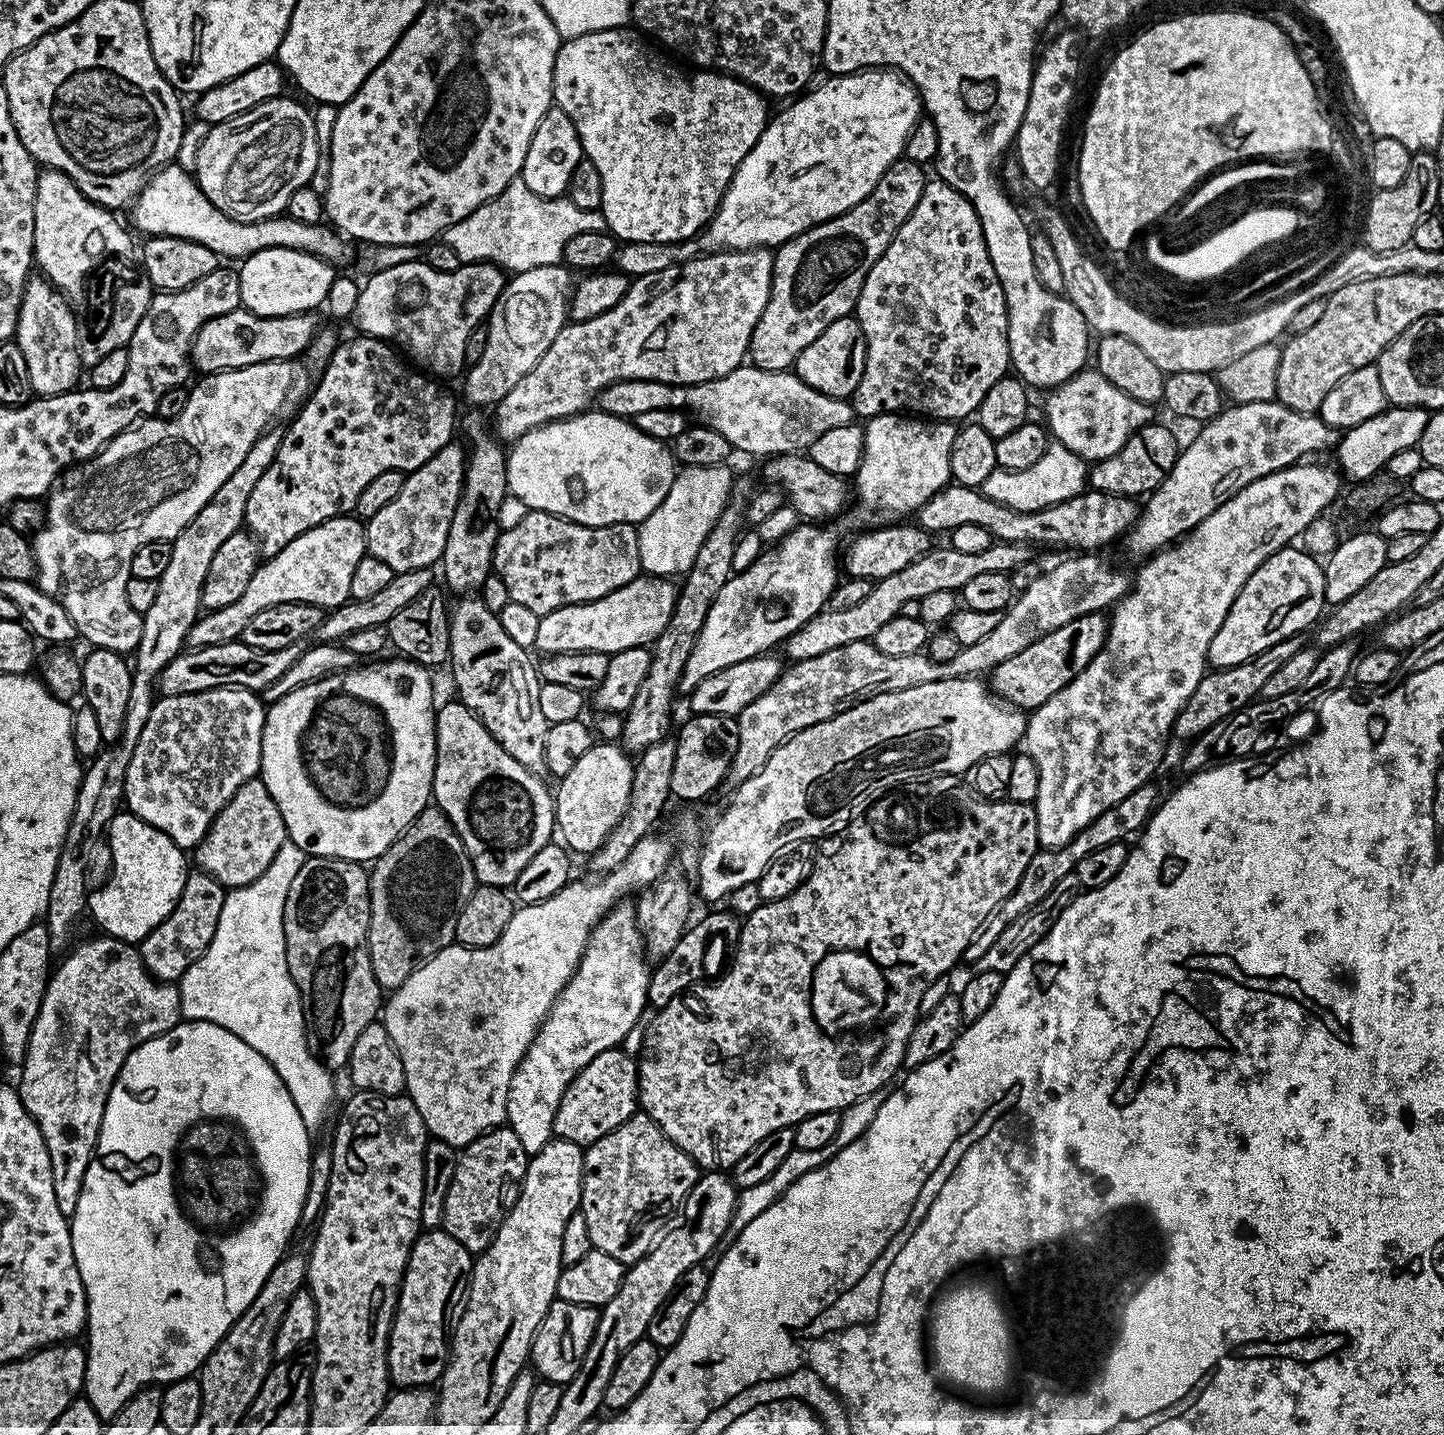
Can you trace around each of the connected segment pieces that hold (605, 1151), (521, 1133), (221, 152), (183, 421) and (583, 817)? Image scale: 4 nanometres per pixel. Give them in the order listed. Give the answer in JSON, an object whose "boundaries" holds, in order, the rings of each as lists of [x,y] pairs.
{"boundaries":[[[[633,1114],[629,1120],[622,1122],[622,1126],[610,1130],[610,1134],[598,1138],[598,1142],[587,1145],[587,1147],[584,1148],[584,1170],[580,1181],[580,1207],[578,1212],[579,1215],[584,1217],[586,1234],[590,1236],[593,1249],[597,1252],[610,1254],[610,1258],[614,1258],[618,1263],[625,1266],[638,1263],[638,1261],[650,1251],[653,1244],[660,1239],[665,1229],[669,1227],[670,1221],[668,1221],[668,1219],[671,1218],[672,1211],[674,1211],[675,1208],[677,1211],[677,1209],[683,1205],[685,1196],[687,1196],[688,1193],[692,1191],[692,1187],[699,1182],[701,1175],[702,1172],[698,1165],[696,1165],[686,1153],[680,1151],[676,1145],[671,1144],[664,1136],[663,1130],[646,1114]]],[[[620,902],[610,907],[589,931],[588,944],[584,948],[574,974],[568,979],[566,986],[544,1017],[540,1031],[532,1039],[528,1053],[520,1059],[514,1078],[510,1082],[510,1094],[506,1102],[508,1115],[506,1124],[514,1130],[514,1134],[518,1134],[518,1142],[522,1142],[522,1150],[529,1154],[542,1150],[542,1146],[546,1146],[548,1141],[553,1139],[554,1114],[570,1082],[583,1068],[590,1066],[590,1062],[594,1062],[598,1054],[623,1045],[624,1039],[630,1034],[632,1028],[641,1023],[640,1015],[643,1014],[644,1008],[649,1007],[650,964],[646,959],[640,928],[636,925],[635,907],[631,903],[624,903],[628,902]]],[[[277,98],[267,100],[258,106],[254,106],[254,110],[246,110],[246,114],[238,114],[238,118],[230,118],[221,124],[211,125],[206,134],[206,138],[202,142],[202,146],[198,146],[198,158],[194,169],[194,179],[200,188],[206,194],[206,198],[218,210],[222,210],[222,214],[229,216],[231,220],[240,220],[244,224],[252,224],[256,220],[265,220],[271,216],[279,216],[285,211],[290,202],[290,194],[294,194],[294,190],[299,188],[307,188],[313,183],[312,175],[316,172],[316,167],[322,164],[322,145],[316,141],[316,121],[311,111],[304,109],[296,100],[284,100],[285,98]]],[[[271,360],[270,362],[258,362],[254,366],[231,368],[225,372],[205,375],[200,378],[196,385],[194,385],[195,383],[191,385],[186,398],[186,406],[182,409],[182,414],[178,414],[178,418],[170,418],[169,420],[141,419],[139,423],[127,428],[125,432],[119,432],[95,456],[69,467],[63,473],[64,493],[62,493],[62,499],[68,503],[68,569],[70,569],[68,572],[68,604],[64,609],[69,618],[72,619],[72,626],[77,637],[81,636],[82,639],[89,640],[89,645],[92,648],[105,648],[121,654],[135,653],[144,629],[144,618],[138,610],[134,610],[134,606],[130,606],[126,602],[126,586],[130,579],[128,567],[134,550],[138,550],[138,546],[157,539],[157,537],[169,542],[175,540],[176,535],[199,514],[202,506],[206,506],[210,502],[210,498],[214,498],[214,494],[218,494],[218,486],[222,486],[222,482],[226,482],[226,478],[230,478],[230,474],[234,474],[234,470],[238,470],[238,466],[242,466],[242,462],[246,458],[246,454],[250,454],[254,442],[269,431],[271,424],[268,423],[283,410],[284,403],[287,402],[288,395],[292,392],[292,383],[296,380],[296,372],[292,366],[294,366],[292,360]]],[[[610,742],[593,743],[592,748],[574,762],[574,770],[559,777],[557,784],[560,785],[554,788],[556,828],[559,835],[561,832],[568,839],[569,849],[581,848],[585,854],[591,854],[612,829],[614,816],[608,813],[608,799],[625,791],[626,777],[630,772],[629,757],[619,747],[614,747]]]]}

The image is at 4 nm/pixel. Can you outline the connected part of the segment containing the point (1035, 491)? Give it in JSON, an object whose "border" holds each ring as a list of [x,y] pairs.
{"border":[[[1052,442],[1049,443],[1046,454],[1042,454],[1042,458],[1038,458],[1038,462],[1034,462],[1034,466],[1029,466],[1027,470],[996,467],[990,478],[986,478],[982,491],[986,498],[1016,512],[1037,512],[1058,502],[1066,502],[1085,491],[1088,470],[1089,465],[1082,457],[1072,453],[1066,446]]]}

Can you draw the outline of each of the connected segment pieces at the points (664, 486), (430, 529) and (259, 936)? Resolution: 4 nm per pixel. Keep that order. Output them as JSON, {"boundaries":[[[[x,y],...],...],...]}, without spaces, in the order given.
{"boundaries":[[[[585,410],[579,416],[571,416],[565,420],[555,420],[522,434],[522,438],[518,438],[507,449],[506,459],[508,462],[508,491],[511,495],[522,498],[522,502],[531,511],[549,512],[555,516],[566,518],[575,524],[598,526],[599,528],[639,526],[650,514],[654,514],[654,510],[658,510],[658,506],[664,501],[666,494],[670,494],[670,486],[678,475],[676,457],[673,456],[671,447],[665,441],[650,438],[648,434],[638,430],[631,419],[622,416],[611,416],[599,410]]],[[[453,442],[442,446],[434,458],[407,473],[398,498],[382,506],[378,514],[367,517],[367,555],[378,558],[378,562],[386,562],[392,573],[426,568],[443,557],[450,522],[454,518],[454,506],[458,506],[464,485],[466,452],[458,444]]],[[[285,842],[268,869],[253,884],[247,884],[245,888],[233,888],[225,895],[214,938],[208,944],[208,949],[184,971],[178,987],[181,1013],[188,1020],[205,1020],[222,1026],[258,1050],[258,1054],[262,1054],[262,1058],[274,1066],[286,1090],[290,1090],[294,1106],[298,1106],[298,1114],[302,1114],[302,1122],[309,1130],[316,1130],[323,1126],[332,1108],[336,1084],[332,1081],[333,1073],[324,1067],[319,1056],[308,1047],[304,1006],[300,1003],[300,992],[288,972],[288,955],[284,945],[286,898],[290,882],[294,882],[294,874],[298,874],[305,859],[306,853],[297,844]]]]}

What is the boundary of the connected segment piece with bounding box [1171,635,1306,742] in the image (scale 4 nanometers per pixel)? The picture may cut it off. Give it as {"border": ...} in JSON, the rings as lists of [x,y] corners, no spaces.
{"border":[[[1303,635],[1291,636],[1282,642],[1274,642],[1274,646],[1270,646],[1270,650],[1262,650],[1262,654],[1258,654],[1238,666],[1209,671],[1200,679],[1198,686],[1194,686],[1194,694],[1188,699],[1186,706],[1182,706],[1178,718],[1172,723],[1171,735],[1184,740],[1183,742],[1191,742],[1206,730],[1223,725],[1232,713],[1248,707],[1260,696],[1262,686],[1266,686],[1267,680],[1288,659],[1294,658],[1294,654],[1298,654],[1298,650],[1306,647],[1304,639]]]}

